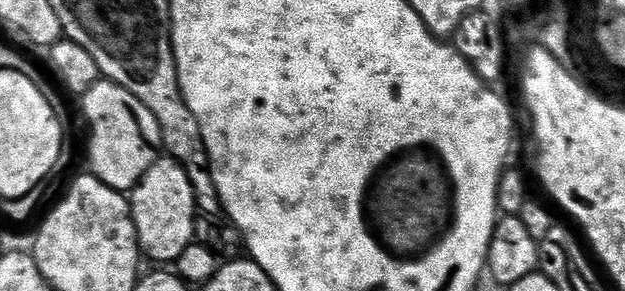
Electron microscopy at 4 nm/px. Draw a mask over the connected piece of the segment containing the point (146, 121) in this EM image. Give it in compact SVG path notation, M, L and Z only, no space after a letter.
M99 80L81 95L82 110L90 125L89 173L100 179L108 188L123 192L133 191L153 171L159 161L158 154L150 147L150 138L159 137L156 116L132 92L109 80Z

